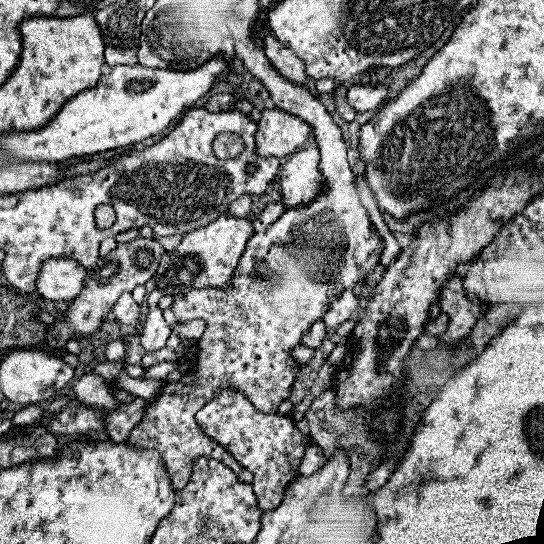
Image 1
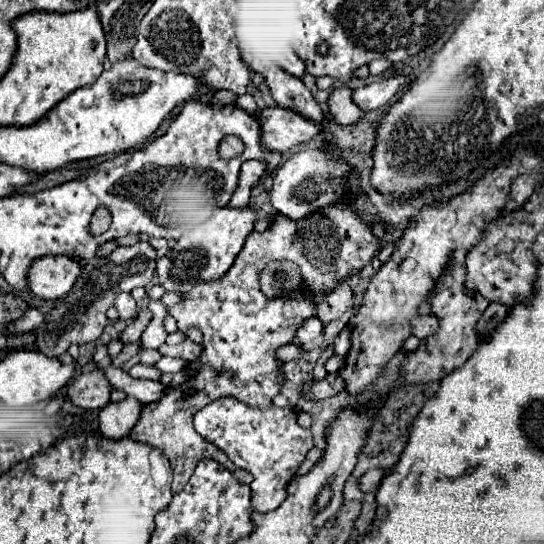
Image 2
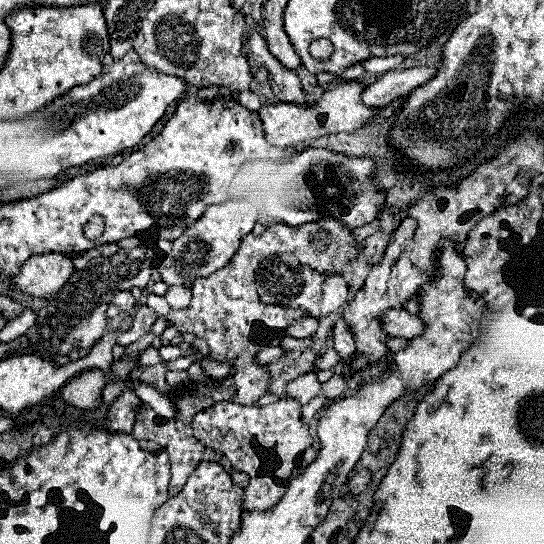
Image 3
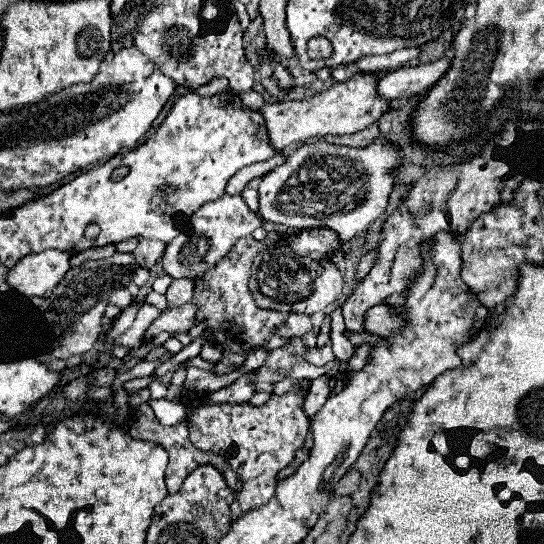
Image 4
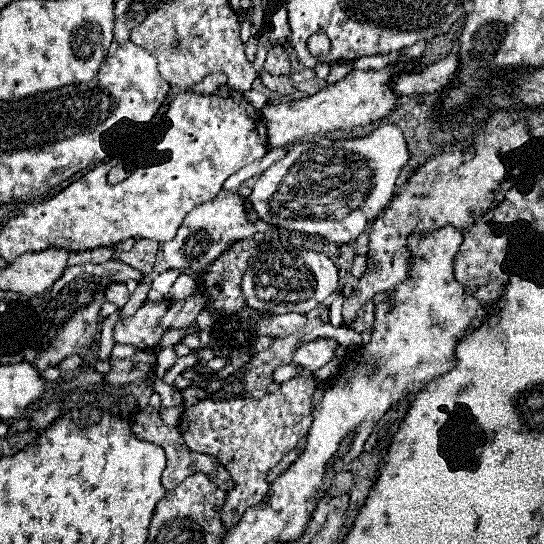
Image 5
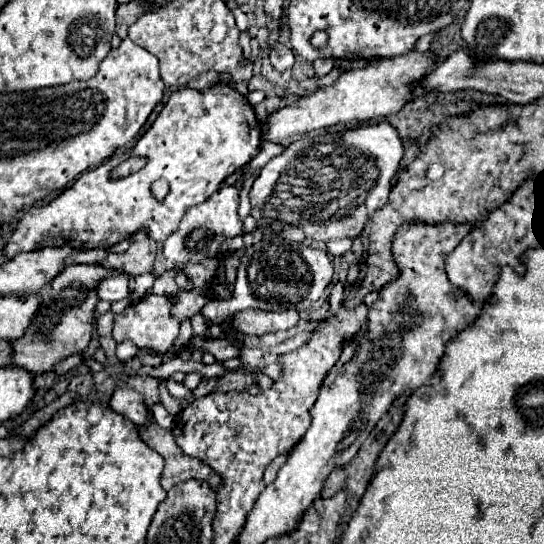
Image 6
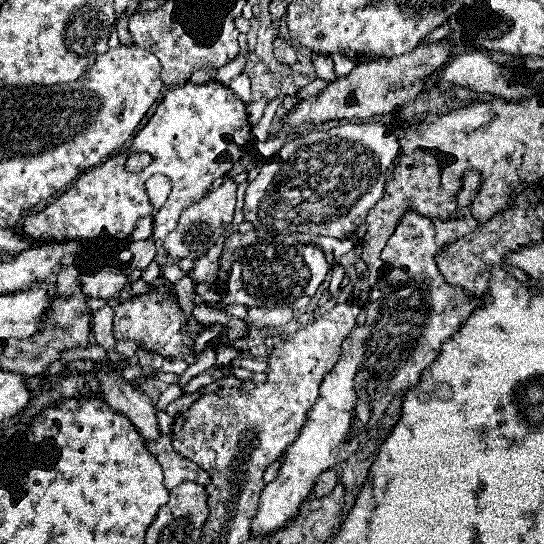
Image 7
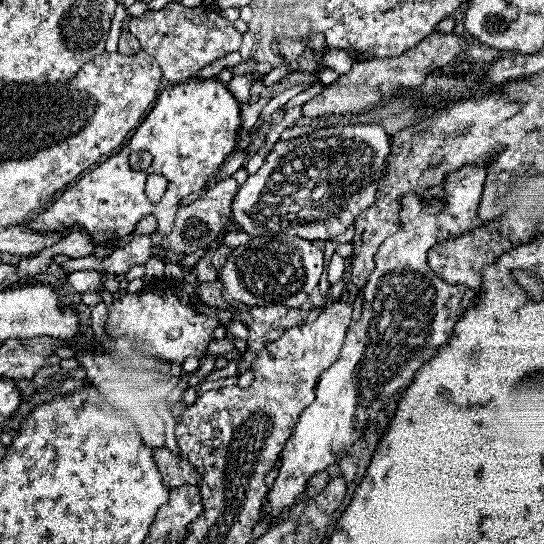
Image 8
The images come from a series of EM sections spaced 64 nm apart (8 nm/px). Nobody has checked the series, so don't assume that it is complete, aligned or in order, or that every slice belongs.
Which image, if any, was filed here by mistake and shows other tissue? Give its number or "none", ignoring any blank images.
none

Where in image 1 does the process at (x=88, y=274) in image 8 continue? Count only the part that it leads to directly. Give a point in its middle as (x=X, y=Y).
(x=127, y=312)

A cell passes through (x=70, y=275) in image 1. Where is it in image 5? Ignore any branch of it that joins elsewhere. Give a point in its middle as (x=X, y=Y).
(x=30, y=274)

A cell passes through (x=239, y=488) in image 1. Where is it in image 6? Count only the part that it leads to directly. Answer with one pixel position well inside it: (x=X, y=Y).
(x=179, y=538)

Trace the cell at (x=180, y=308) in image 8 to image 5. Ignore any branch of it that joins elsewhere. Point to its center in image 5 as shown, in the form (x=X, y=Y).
(x=143, y=330)

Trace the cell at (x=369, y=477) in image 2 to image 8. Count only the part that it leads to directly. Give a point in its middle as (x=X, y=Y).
(x=315, y=485)

